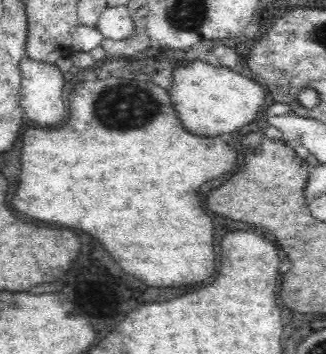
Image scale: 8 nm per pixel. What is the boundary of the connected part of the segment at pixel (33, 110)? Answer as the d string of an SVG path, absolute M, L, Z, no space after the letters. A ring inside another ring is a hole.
M27 56L21 59L19 70L25 116L41 126L61 122L65 116L65 100L61 97L66 82L63 73L55 64L31 60Z

